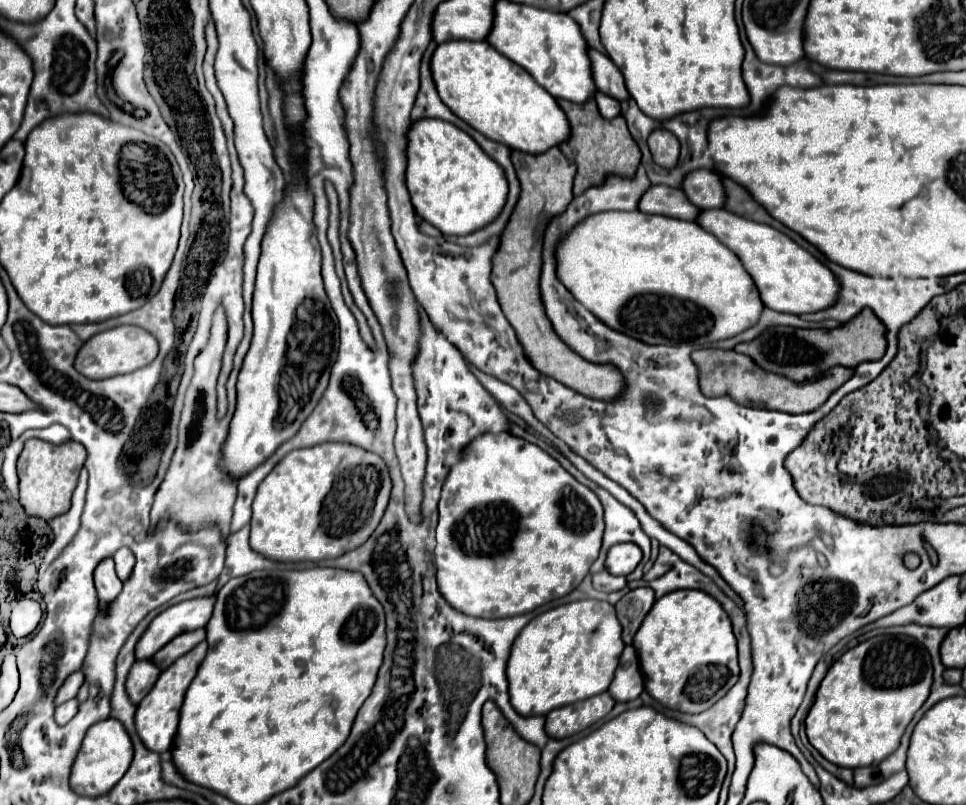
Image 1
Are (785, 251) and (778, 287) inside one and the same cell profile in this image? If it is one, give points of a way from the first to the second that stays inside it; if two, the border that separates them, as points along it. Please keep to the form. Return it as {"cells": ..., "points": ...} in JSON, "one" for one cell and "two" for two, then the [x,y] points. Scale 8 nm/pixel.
{"cells":"one","points":[[777,268]]}

